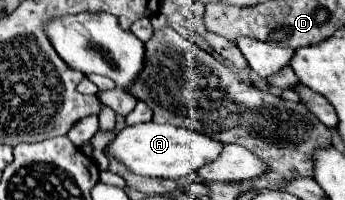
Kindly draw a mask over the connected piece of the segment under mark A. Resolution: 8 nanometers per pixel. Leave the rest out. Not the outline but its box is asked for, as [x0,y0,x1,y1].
[107,122,223,180]

